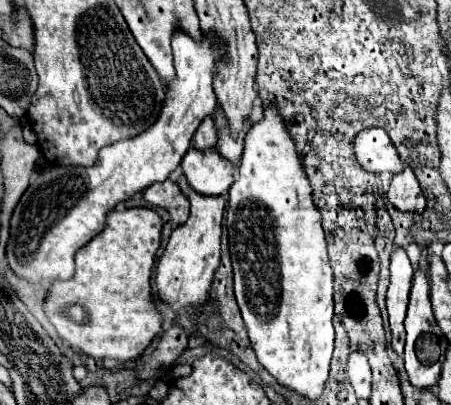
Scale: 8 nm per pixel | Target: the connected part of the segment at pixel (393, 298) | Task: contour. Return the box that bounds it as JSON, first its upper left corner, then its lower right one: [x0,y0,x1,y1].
[386,248,412,356]

